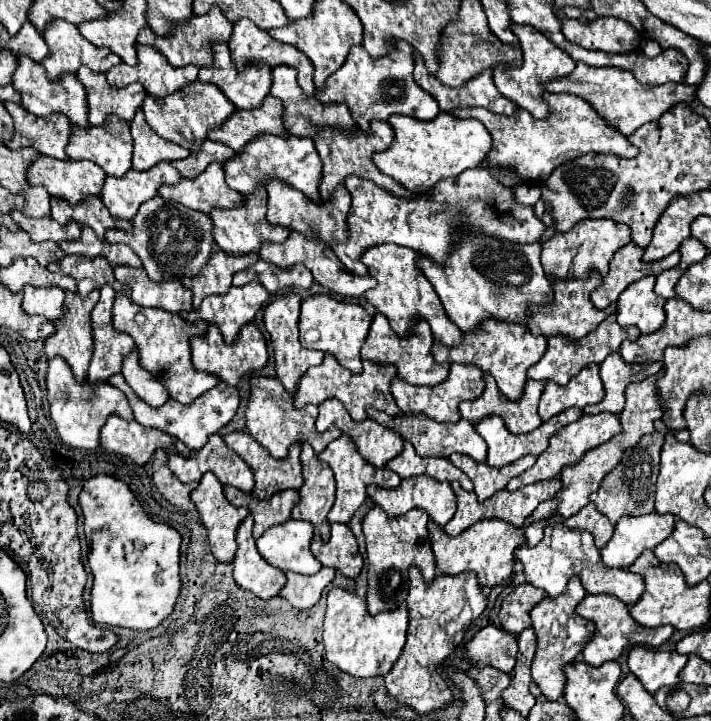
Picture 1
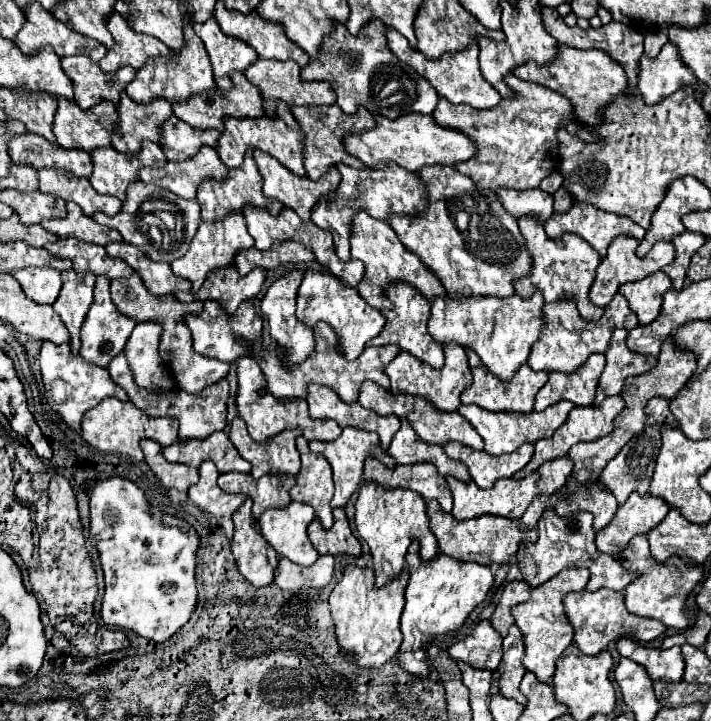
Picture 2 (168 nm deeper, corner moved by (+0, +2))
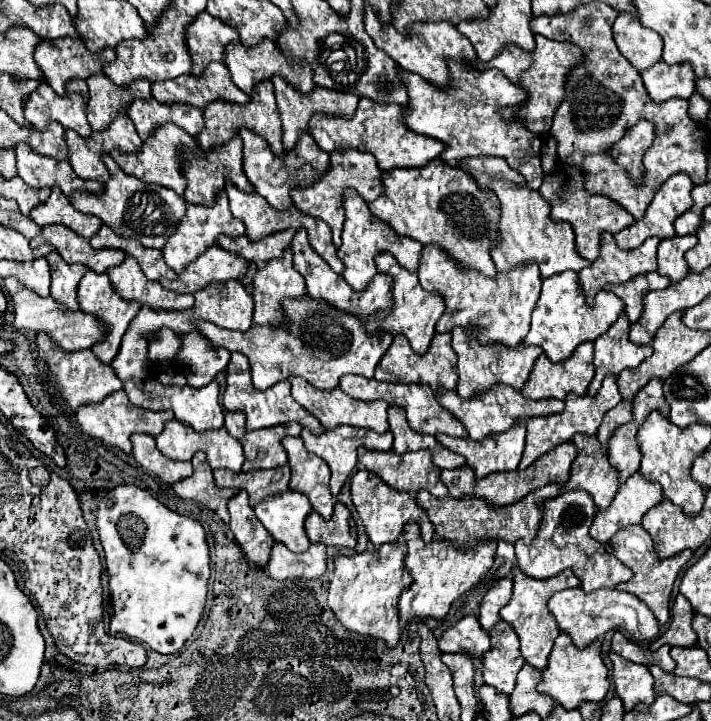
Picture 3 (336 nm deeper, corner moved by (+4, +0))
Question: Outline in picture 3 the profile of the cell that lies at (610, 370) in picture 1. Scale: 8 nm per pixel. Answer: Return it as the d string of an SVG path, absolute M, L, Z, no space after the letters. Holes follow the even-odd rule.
M618 317L618 321L602 335L598 341L594 341L594 365L596 375L588 387L588 395L596 395L600 389L600 383L606 375L618 377L624 369L638 367L646 357L650 357L652 347L650 345L634 345L628 339L630 321L624 317Z

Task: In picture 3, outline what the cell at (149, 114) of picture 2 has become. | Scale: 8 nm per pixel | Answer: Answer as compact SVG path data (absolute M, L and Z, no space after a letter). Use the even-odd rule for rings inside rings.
M94 75L88 79L90 101L88 119L94 131L104 131L110 127L118 113L128 113L134 101L150 101L150 81L134 81L130 89L118 89L106 75Z

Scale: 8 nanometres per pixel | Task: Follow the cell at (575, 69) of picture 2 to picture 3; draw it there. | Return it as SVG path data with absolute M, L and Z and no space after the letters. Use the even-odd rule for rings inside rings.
M536 35L536 51L534 53L526 53L526 51L510 45L510 49L504 49L504 53L500 53L498 57L494 57L488 63L478 61L478 59L474 61L474 65L478 69L498 69L512 83L520 83L528 91L528 101L524 103L524 109L504 109L504 117L518 115L526 121L528 129L532 129L534 133L540 133L540 135L548 135L552 117L554 117L556 109L560 107L562 99L566 97L568 73L574 69L574 65L578 67L582 63L584 63L584 55L582 55L580 47L576 47L572 43L552 41L542 35Z

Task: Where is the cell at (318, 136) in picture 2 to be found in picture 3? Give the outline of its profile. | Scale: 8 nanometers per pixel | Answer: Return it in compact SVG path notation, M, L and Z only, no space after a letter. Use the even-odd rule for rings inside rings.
M274 77L274 93L276 93L276 103L278 103L278 111L280 111L280 119L282 119L282 143L286 151L294 151L296 143L300 139L302 133L310 133L310 119L316 113L326 113L332 117L352 117L354 109L358 107L358 97L354 97L352 93L340 93L340 91L330 91L330 89L322 89L316 87L310 95L302 95L296 89L292 89L292 85L286 85L286 81L282 81L280 77Z

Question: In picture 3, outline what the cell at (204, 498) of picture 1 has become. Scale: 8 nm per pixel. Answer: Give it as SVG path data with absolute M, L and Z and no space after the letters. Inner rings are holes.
M196 453L192 457L192 465L194 465L194 475L188 477L186 481L174 483L174 491L182 497L182 499L190 499L190 501L198 501L202 505L206 505L208 509L212 509L214 513L220 515L220 519L224 523L228 523L228 509L226 503L238 493L236 489L218 489L214 485L212 479L212 469L206 463L206 455L204 453Z

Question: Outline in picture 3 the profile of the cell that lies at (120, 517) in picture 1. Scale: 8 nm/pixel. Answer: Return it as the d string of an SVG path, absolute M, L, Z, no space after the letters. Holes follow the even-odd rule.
M118 485L110 489L106 497L98 503L96 527L104 549L106 571L110 577L108 587L114 611L110 619L110 631L146 643L158 653L168 655L178 651L184 645L184 641L194 633L206 603L210 557L202 525L190 517L166 509L158 499L154 499L142 487Z

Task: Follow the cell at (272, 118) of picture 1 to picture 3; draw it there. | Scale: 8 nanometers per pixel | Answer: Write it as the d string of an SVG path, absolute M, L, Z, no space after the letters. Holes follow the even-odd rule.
M224 63L208 65L206 77L176 77L174 81L162 81L162 85L154 85L154 99L162 105L182 103L200 111L214 101L238 105L250 103L250 99L230 79L230 71Z

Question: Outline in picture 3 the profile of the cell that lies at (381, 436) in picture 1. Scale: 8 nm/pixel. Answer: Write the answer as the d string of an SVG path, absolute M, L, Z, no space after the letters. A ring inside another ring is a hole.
M290 377L290 383L292 383L292 397L308 413L312 413L326 429L336 429L338 425L352 425L352 427L372 429L376 433L390 431L390 425L388 425L388 409L390 409L390 405L386 405L386 401L372 401L372 403L354 401L346 393L342 393L342 389L332 389L330 393L326 393L322 389L314 389L308 381L302 381L300 377Z

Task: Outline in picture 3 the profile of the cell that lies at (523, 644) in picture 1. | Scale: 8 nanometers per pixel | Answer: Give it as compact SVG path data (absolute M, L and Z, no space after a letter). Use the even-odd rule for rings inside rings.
M500 621L490 631L490 639L492 647L482 657L484 681L486 685L492 685L498 693L510 695L516 687L516 675L524 665L520 655L518 635L506 621Z

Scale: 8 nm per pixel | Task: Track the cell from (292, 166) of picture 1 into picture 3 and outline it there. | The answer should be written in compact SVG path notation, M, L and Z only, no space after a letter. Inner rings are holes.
M264 81L264 85L258 85L258 89L254 89L254 97L252 97L250 105L242 107L242 105L230 105L224 101L210 103L206 107L204 119L206 119L206 129L198 135L198 143L206 151L220 147L220 145L226 145L234 135L240 133L240 129L250 129L252 133L256 133L268 141L268 145L276 157L284 157L284 153L286 153L282 147L282 121L280 121L280 113L276 107L272 81Z

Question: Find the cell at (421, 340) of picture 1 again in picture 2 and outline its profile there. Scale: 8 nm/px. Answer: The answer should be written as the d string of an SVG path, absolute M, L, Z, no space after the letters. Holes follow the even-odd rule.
M390 283L390 287L386 287L386 297L392 301L394 309L382 311L382 315L386 317L386 325L384 325L382 333L376 335L368 345L380 347L380 345L396 343L396 345L400 345L400 349L412 353L420 361L428 363L435 369L441 369L442 345L434 343L434 339L430 337L428 329L426 329L428 319L430 319L430 301L426 297L418 295L418 291L414 291L408 283Z

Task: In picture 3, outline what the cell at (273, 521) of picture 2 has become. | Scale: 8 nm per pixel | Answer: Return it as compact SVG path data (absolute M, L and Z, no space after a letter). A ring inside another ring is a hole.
M286 491L258 503L254 511L276 543L286 545L292 553L302 553L310 547L304 533L304 521L310 515L312 505L306 495Z

